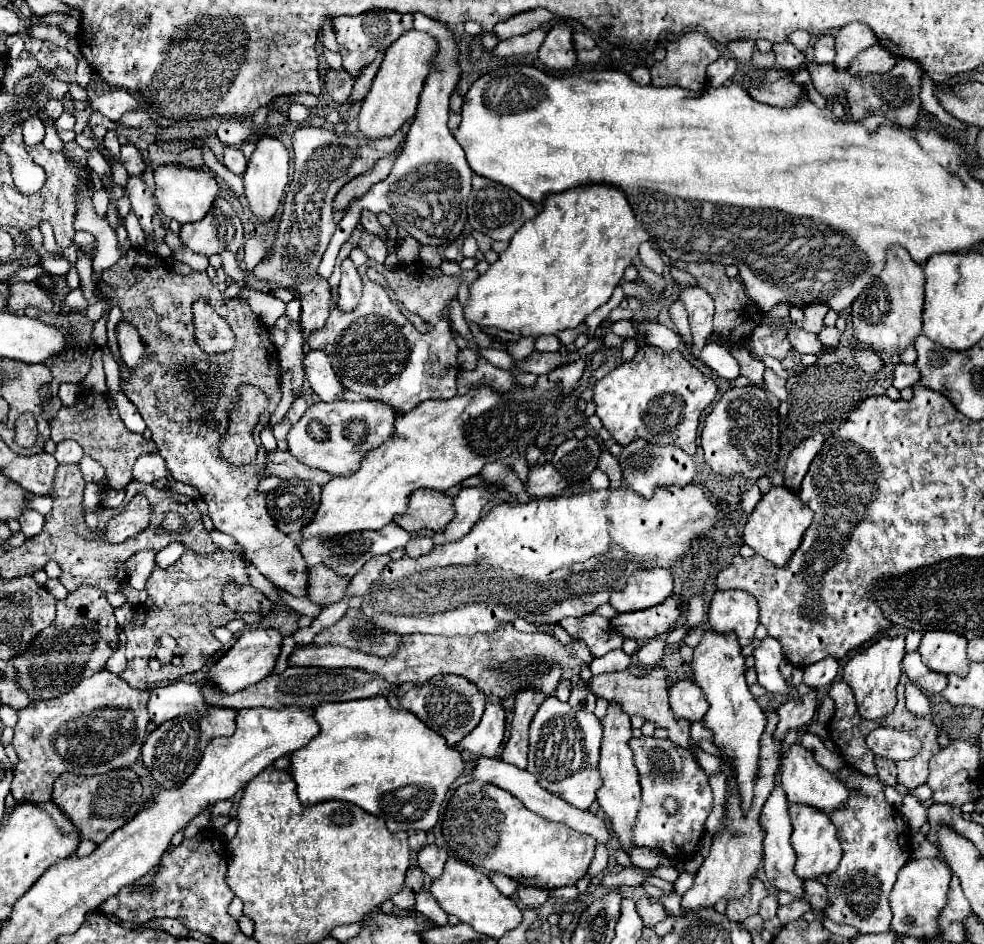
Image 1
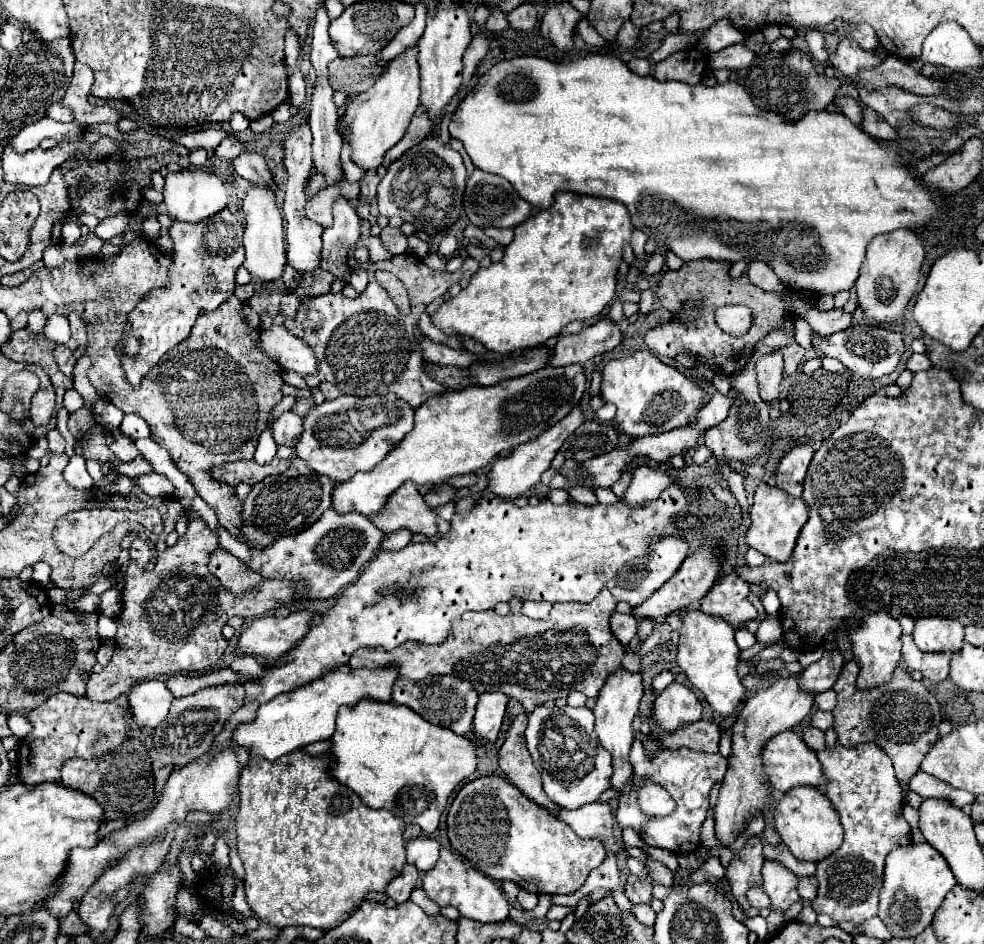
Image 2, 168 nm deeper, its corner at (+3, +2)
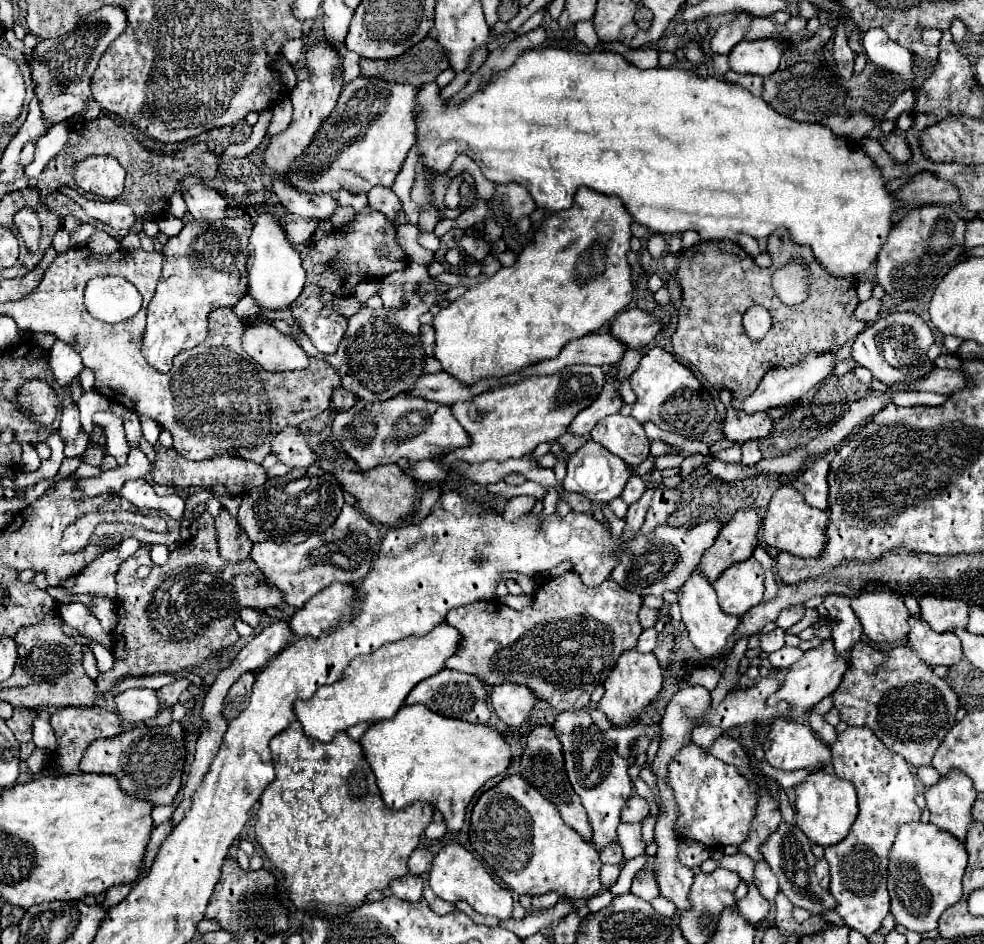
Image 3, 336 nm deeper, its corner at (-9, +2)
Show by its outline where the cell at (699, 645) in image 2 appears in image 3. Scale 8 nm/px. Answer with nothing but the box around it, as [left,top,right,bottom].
[678,571,740,661]

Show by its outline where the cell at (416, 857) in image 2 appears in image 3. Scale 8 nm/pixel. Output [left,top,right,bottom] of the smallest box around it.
[408,849,432,875]

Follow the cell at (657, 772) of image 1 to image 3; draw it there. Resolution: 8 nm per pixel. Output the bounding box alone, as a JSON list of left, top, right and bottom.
[668,743,756,847]

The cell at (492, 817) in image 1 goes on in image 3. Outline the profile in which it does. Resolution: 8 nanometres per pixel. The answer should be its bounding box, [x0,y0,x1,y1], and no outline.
[470,775,600,899]

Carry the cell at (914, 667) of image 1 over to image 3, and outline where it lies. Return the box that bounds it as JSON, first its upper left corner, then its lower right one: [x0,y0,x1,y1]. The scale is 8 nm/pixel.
[906,619,962,667]

